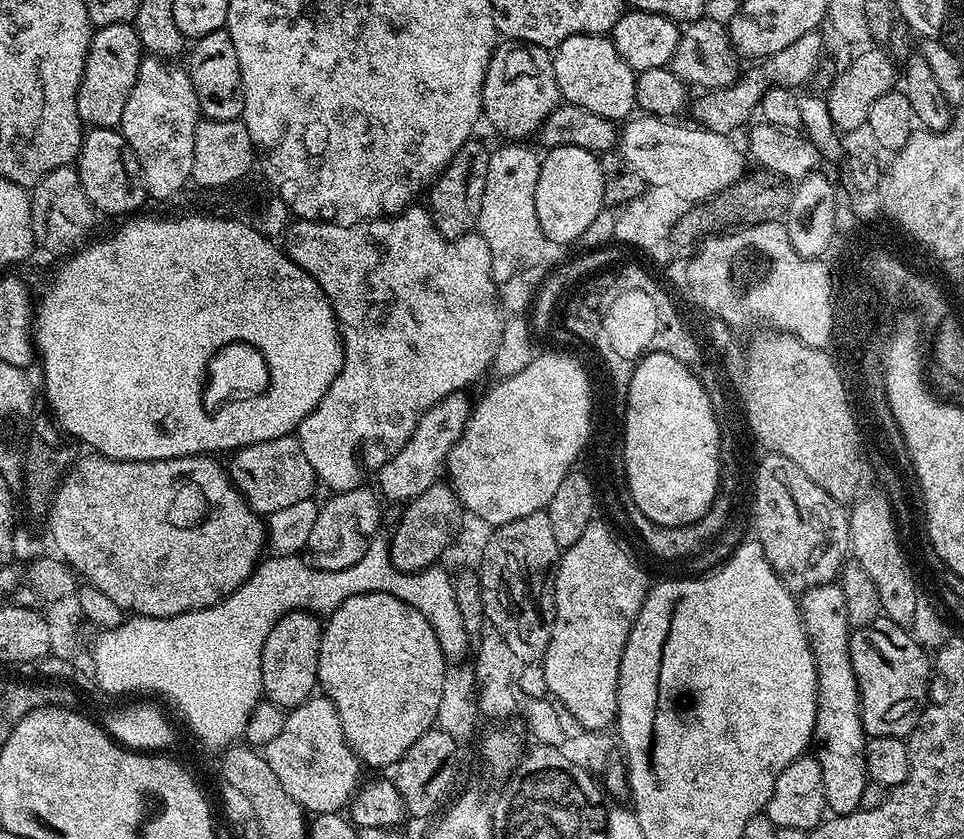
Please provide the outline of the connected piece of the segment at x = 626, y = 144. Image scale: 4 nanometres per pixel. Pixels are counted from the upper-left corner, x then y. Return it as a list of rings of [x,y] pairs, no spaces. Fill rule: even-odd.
[[[636,114],[623,125],[625,128],[619,129],[618,151],[638,174],[642,174],[645,185],[667,186],[689,202],[703,202],[745,175],[745,153],[740,153],[725,133],[676,123],[680,122]]]

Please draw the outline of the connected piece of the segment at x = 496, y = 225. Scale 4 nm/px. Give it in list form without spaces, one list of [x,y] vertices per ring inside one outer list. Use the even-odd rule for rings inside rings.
[[[508,142],[503,146],[505,148],[497,152],[495,149],[490,155],[486,190],[482,190],[482,210],[476,223],[480,236],[486,238],[486,246],[492,244],[496,276],[501,278],[525,268],[525,265],[539,262],[546,249],[536,205],[541,153],[535,147],[527,148],[529,145],[524,142]]]

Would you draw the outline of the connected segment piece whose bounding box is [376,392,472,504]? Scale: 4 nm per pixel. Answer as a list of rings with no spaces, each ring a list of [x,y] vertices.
[[[454,392],[428,408],[420,416],[414,434],[383,467],[377,469],[379,486],[377,489],[385,501],[388,499],[389,503],[400,504],[413,500],[439,479],[437,469],[439,467],[441,469],[447,461],[449,450],[456,445],[458,437],[464,433],[472,415],[470,402],[466,397],[465,393]]]

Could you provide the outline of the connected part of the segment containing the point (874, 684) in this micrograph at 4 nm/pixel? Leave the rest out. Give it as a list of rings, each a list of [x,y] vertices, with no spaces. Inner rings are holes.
[[[881,618],[855,629],[849,635],[850,662],[854,666],[854,678],[860,691],[860,717],[864,723],[864,731],[869,737],[899,736],[907,738],[912,735],[920,723],[928,697],[928,668],[930,672],[930,656],[924,647],[915,641],[911,631],[903,624],[895,624],[893,620]]]

